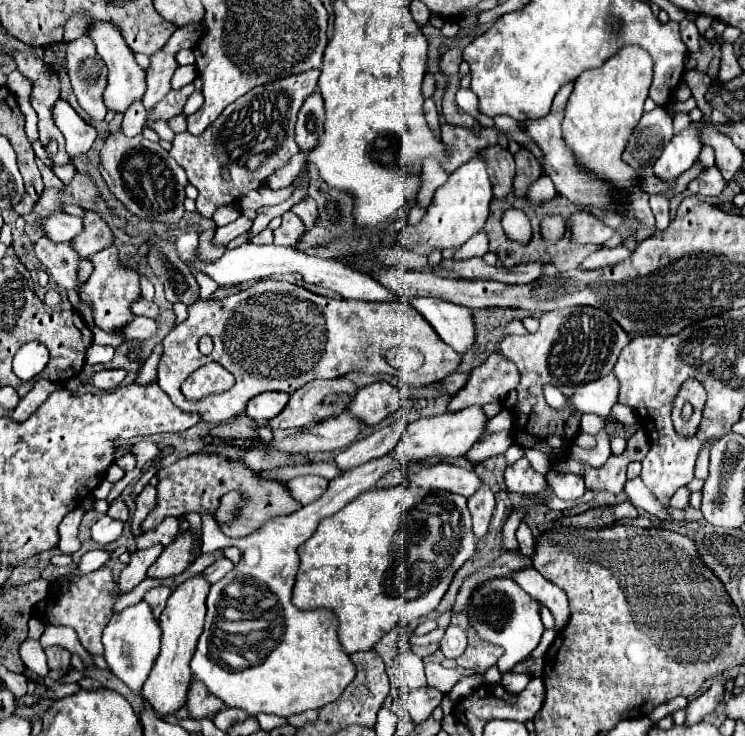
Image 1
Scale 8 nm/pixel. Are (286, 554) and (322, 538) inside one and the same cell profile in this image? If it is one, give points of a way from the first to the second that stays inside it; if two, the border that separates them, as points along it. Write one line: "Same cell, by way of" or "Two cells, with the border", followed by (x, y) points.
Two cells, with the border (292, 594), (299, 561), (297, 548), (300, 548), (301, 544), (304, 544), (313, 535), (322, 519), (336, 514), (345, 506)

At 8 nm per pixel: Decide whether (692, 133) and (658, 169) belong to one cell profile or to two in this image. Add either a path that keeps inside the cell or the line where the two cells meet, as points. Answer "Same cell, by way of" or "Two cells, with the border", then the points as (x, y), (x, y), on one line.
Same cell, by way of (670, 157)

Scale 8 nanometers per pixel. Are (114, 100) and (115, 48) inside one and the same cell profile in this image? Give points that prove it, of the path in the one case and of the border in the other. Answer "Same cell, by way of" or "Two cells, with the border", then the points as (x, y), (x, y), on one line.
Same cell, by way of (119, 74)

